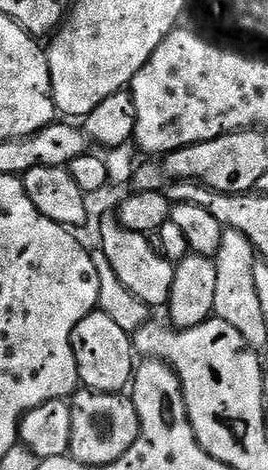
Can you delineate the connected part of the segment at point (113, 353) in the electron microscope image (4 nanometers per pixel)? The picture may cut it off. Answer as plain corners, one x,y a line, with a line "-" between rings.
100,309
83,317
71,333
71,349
75,353
75,365
79,369
80,386
90,391
120,395
132,384
135,370
133,359
134,336
118,326
112,317

